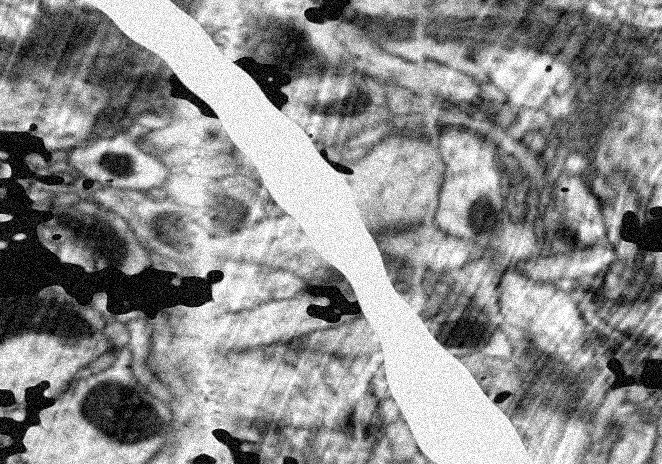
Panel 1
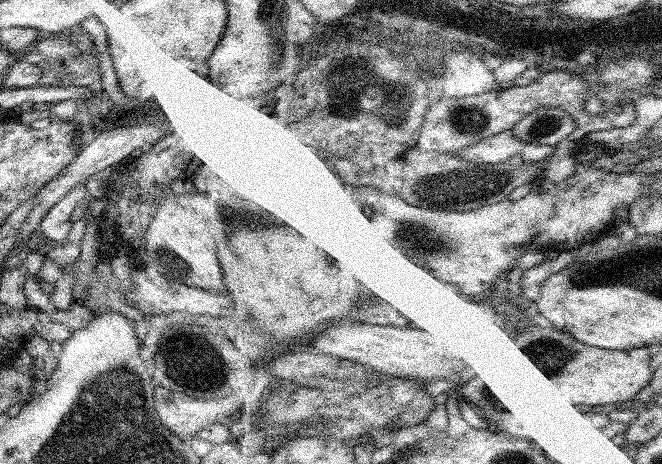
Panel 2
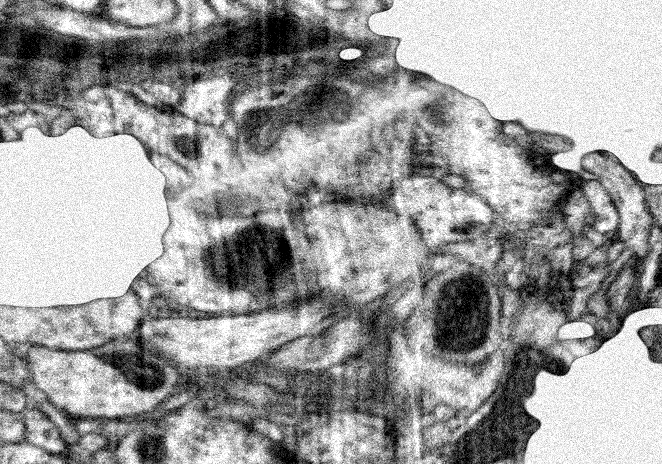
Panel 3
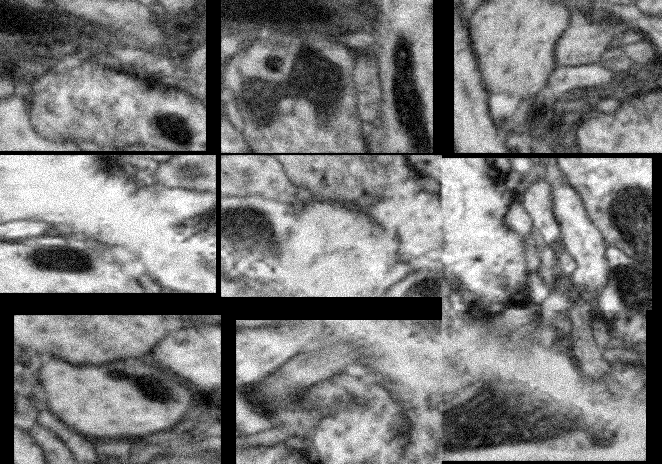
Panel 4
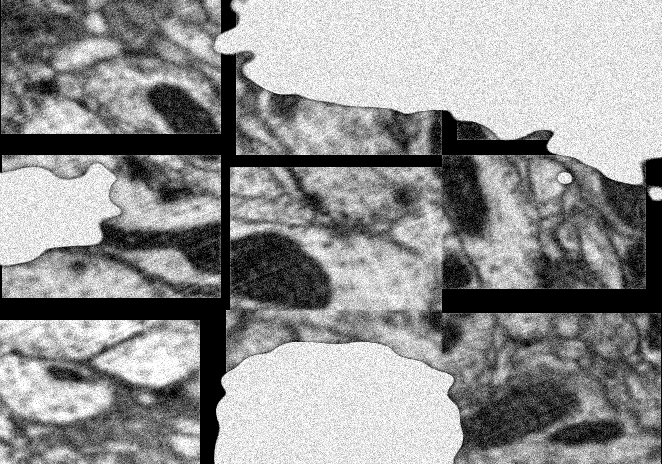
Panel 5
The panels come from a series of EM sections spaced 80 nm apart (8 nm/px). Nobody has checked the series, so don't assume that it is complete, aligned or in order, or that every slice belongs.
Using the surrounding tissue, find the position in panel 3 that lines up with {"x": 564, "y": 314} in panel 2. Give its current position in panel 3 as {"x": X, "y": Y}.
{"x": 109, "y": 317}

